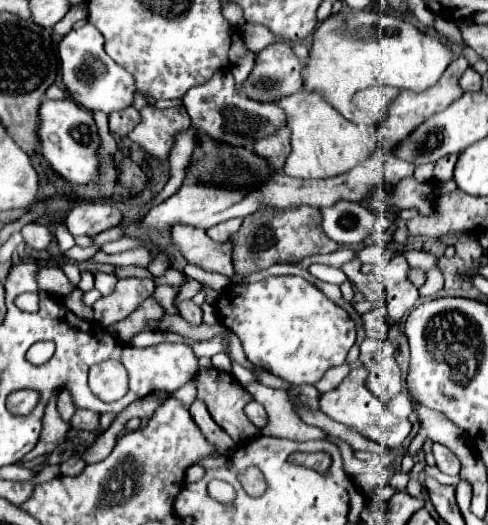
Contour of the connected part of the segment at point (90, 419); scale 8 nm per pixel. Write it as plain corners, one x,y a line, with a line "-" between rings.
78,409
71,418
71,425
76,430
93,431
101,434
99,419
100,415
93,411

